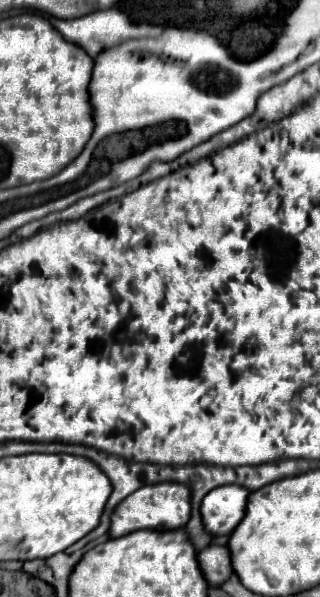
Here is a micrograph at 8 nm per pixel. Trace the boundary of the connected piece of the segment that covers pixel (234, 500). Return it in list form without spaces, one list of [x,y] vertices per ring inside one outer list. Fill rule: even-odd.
[[[238,484],[220,486],[208,492],[200,508],[204,530],[212,536],[228,536],[244,518],[248,494],[250,492]]]

